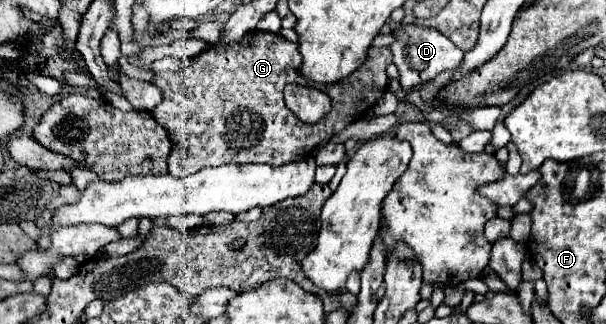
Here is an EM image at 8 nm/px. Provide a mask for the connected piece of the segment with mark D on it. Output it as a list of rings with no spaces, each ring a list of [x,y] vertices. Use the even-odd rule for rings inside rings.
[[[400,24],[396,30],[392,30],[392,36],[394,36],[394,42],[390,44],[390,50],[394,56],[394,64],[400,72],[400,86],[404,92],[410,92],[418,84],[432,80],[444,70],[456,68],[464,58],[464,52],[458,50],[458,46],[450,38],[442,36],[434,28],[416,26],[416,24]]]

